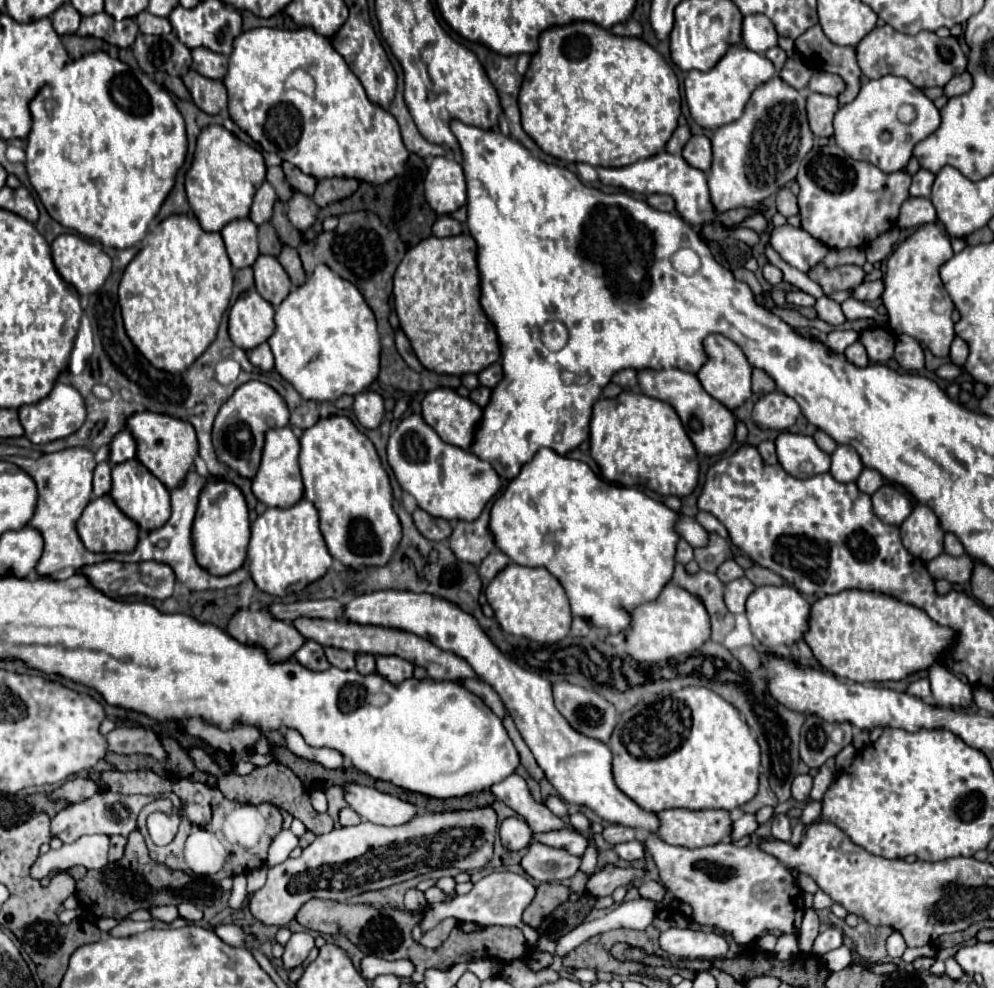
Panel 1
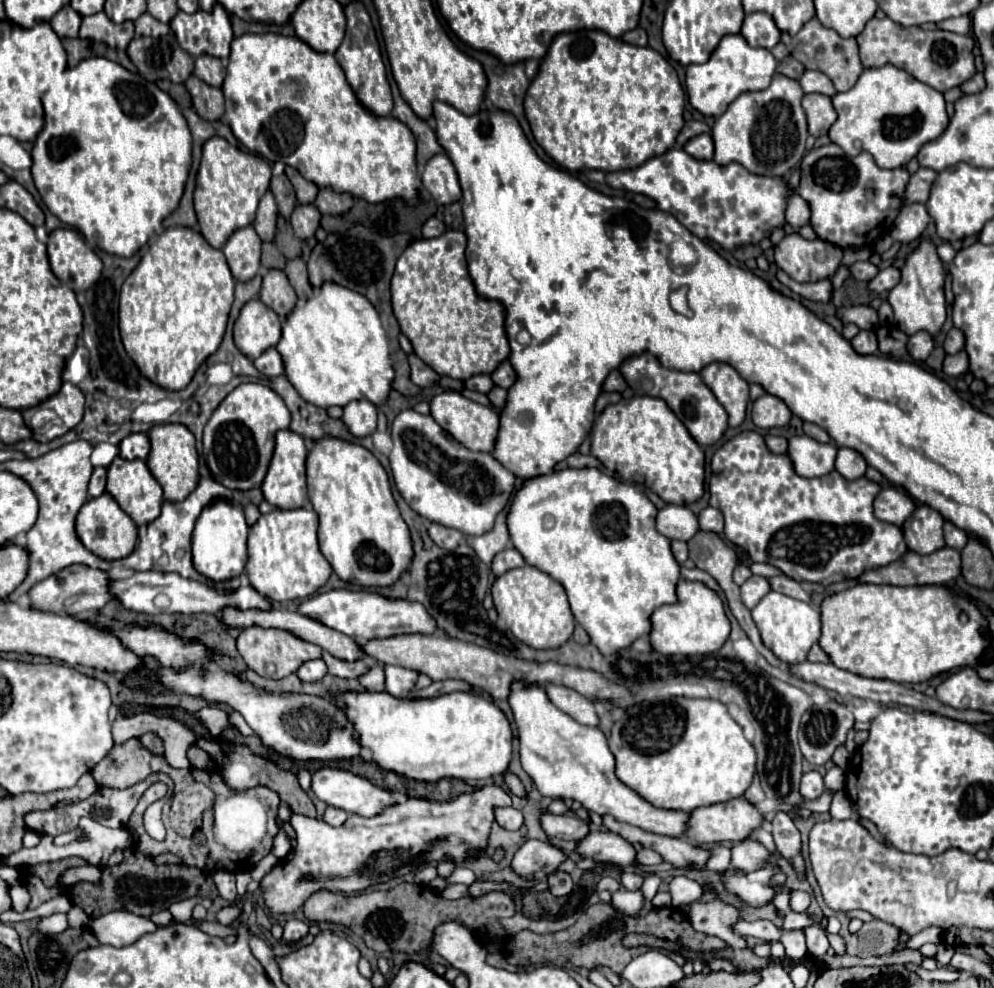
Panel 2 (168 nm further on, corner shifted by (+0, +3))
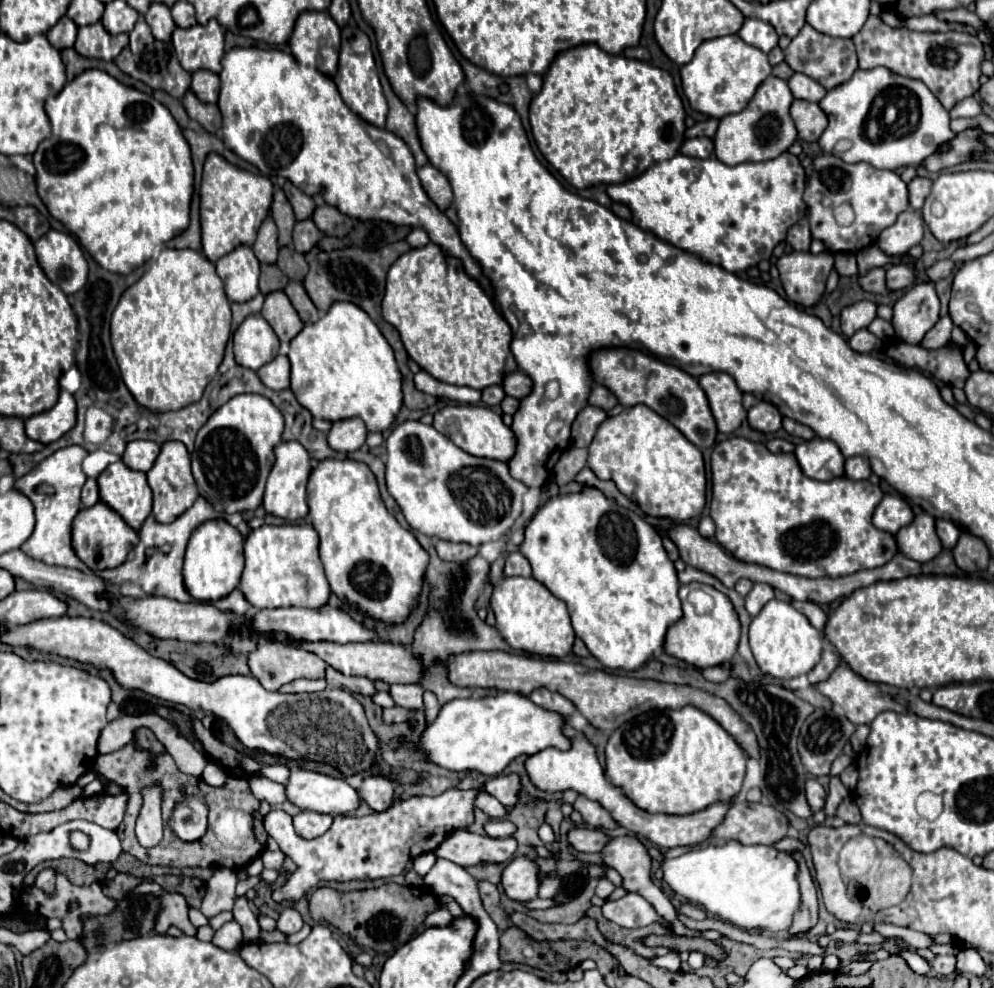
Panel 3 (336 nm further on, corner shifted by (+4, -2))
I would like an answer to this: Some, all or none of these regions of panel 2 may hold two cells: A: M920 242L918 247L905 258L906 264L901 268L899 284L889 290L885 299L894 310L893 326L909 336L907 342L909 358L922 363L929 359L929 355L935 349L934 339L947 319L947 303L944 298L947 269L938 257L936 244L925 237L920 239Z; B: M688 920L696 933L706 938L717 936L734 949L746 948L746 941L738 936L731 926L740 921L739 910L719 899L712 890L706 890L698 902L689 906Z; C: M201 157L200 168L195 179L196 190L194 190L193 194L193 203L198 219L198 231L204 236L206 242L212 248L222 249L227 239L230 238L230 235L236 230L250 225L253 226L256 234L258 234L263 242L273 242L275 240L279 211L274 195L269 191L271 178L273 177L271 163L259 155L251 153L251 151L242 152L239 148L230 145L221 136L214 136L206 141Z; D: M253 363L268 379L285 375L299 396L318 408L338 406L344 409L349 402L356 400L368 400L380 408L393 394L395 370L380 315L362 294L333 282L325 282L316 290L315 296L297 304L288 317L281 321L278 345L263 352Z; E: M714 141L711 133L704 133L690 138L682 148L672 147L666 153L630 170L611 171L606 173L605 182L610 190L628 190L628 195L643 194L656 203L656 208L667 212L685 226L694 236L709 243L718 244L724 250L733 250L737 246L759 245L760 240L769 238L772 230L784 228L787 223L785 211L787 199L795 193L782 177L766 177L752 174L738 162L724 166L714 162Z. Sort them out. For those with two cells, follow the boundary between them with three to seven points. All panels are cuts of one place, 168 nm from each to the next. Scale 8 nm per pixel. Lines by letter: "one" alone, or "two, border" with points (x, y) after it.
A: two, border (909, 337), (920, 330), (925, 330), (934, 337)
B: one
C: two, border (268, 191), (259, 200), (255, 218), (251, 224)
D: two, border (275, 347), (281, 355), (285, 374)
E: two, border (681, 148), (698, 159), (712, 159)

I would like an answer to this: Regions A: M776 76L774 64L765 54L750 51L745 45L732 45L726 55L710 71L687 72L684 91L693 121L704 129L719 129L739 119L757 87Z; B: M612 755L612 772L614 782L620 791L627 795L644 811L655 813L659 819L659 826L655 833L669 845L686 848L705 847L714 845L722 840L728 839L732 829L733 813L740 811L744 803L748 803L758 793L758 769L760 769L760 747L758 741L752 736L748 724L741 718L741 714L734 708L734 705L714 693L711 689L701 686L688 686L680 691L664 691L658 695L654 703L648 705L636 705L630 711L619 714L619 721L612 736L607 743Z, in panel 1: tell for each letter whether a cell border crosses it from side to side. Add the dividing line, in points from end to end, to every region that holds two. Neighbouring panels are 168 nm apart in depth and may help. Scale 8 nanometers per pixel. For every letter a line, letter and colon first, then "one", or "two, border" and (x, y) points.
A: one
B: two, border (655, 813), (664, 808), (672, 807), (691, 809), (713, 808), (728, 810), (732, 813)

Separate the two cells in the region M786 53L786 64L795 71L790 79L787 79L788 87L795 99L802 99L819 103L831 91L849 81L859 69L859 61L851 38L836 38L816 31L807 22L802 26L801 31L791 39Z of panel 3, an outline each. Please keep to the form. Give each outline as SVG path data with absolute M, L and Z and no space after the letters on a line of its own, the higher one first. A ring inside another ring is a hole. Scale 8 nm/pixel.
M806 22L798 35L791 40L788 49L783 51L786 53L786 64L796 73L803 73L814 81L818 81L827 91L849 81L854 72L859 69L855 45L851 38L825 35Z
M795 72L790 79L787 79L787 83L795 99L819 103L827 95L826 88L803 73Z

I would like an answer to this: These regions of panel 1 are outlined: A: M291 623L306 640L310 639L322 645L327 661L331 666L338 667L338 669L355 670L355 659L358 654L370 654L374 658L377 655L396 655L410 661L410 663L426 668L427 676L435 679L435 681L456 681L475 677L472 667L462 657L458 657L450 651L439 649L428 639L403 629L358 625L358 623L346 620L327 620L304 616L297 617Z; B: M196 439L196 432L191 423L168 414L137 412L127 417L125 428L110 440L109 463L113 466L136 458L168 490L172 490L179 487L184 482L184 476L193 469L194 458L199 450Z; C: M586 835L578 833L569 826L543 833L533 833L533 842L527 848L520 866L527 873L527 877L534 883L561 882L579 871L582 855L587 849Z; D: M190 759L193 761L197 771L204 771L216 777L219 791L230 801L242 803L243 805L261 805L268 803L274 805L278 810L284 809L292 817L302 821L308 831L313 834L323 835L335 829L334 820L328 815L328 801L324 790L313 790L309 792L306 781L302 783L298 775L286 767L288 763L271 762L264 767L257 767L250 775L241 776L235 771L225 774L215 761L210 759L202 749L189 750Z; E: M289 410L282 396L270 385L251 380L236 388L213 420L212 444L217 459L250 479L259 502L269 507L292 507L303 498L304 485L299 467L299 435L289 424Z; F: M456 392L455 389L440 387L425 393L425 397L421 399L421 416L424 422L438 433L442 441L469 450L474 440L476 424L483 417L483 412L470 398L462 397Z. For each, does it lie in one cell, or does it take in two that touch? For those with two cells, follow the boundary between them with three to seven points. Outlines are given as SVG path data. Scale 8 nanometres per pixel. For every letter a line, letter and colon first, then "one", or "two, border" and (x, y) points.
A: two, border (324, 648), (327, 645), (331, 645), (350, 650), (356, 655)
B: two, border (126, 427), (135, 441), (135, 457)
C: two, border (533, 841), (563, 848), (580, 858)
D: two, border (310, 792), (311, 806), (319, 812), (327, 812)
E: two, border (289, 425), (273, 427), (265, 434), (259, 464), (251, 480)
F: one

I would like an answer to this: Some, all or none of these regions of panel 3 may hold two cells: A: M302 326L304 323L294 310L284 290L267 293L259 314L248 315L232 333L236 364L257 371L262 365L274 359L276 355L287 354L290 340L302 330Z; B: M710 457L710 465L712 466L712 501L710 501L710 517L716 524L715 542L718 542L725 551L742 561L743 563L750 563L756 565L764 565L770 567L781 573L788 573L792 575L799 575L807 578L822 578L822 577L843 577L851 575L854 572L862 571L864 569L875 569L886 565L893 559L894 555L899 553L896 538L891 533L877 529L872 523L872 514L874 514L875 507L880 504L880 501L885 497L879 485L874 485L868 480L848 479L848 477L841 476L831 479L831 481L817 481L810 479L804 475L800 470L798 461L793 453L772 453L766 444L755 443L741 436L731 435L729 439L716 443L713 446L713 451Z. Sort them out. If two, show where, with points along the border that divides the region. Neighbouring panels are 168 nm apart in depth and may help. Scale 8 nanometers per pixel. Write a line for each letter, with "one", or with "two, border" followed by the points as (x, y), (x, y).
A: two, border (259, 314), (271, 326), (277, 336), (280, 343), (278, 347), (280, 352)
B: one

